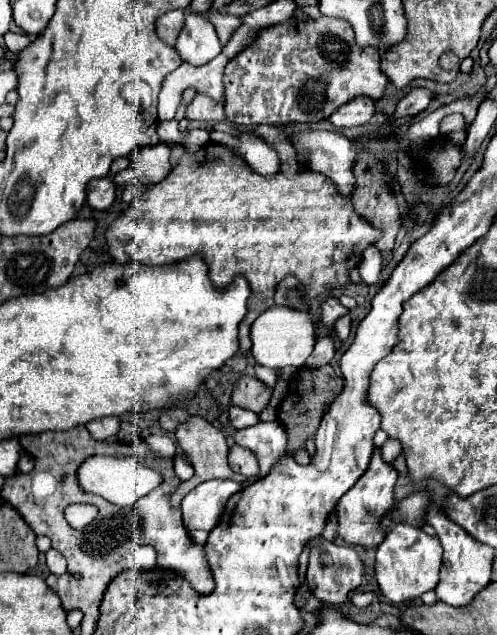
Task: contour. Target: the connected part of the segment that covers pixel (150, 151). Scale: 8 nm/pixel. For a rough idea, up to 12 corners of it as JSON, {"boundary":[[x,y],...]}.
{"boundary":[[170,146],[132,156],[136,180],[156,184],[170,172]]}

